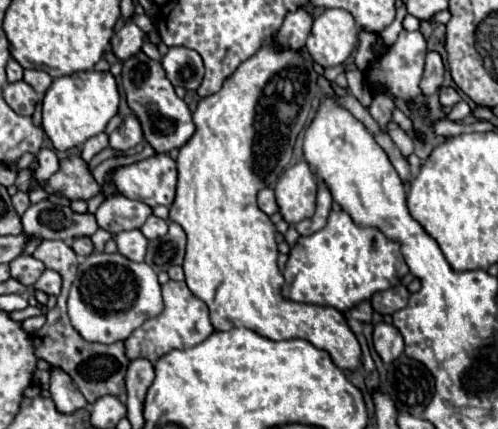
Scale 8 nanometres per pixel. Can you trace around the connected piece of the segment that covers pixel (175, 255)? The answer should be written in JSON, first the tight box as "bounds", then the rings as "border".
{"bounds":[146,223,186,271],"border":[[[170,223],[170,229],[164,237],[154,239],[148,243],[146,263],[156,271],[166,271],[172,265],[182,265],[184,259],[184,247],[186,247],[186,235],[180,225]]]}

